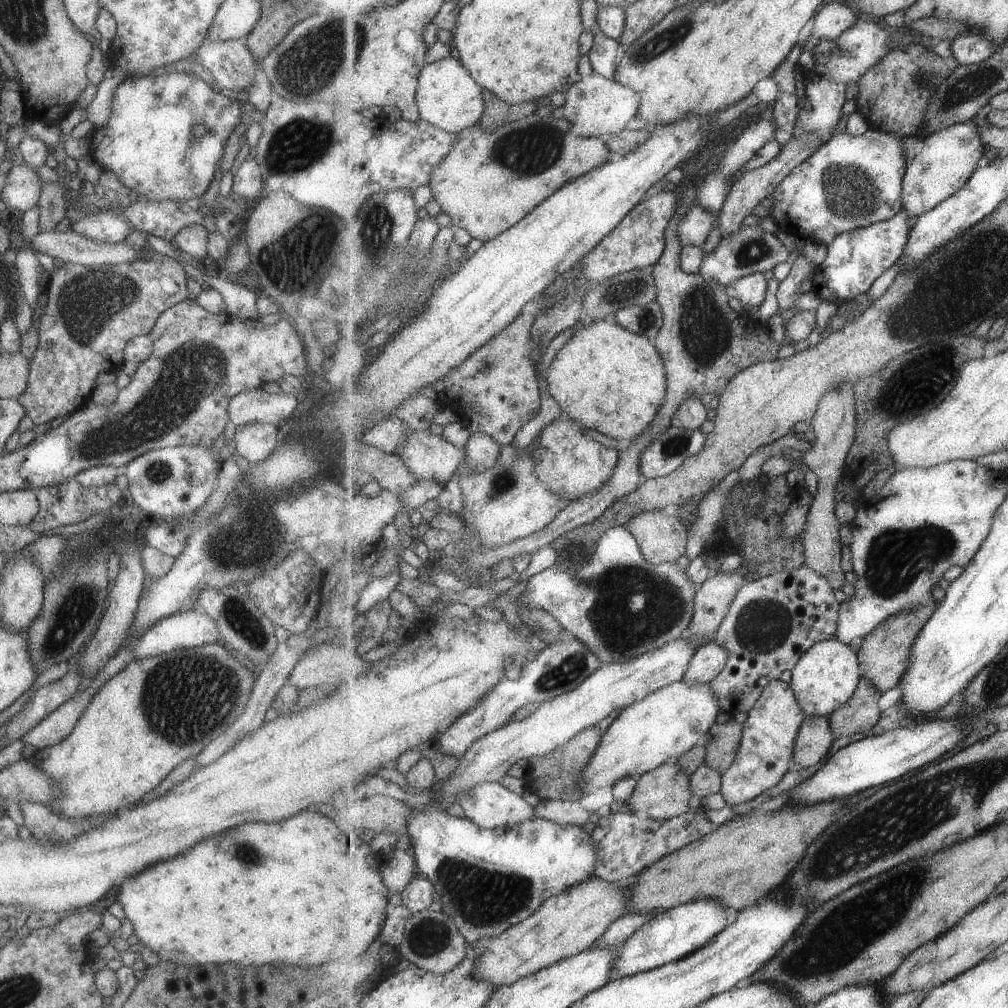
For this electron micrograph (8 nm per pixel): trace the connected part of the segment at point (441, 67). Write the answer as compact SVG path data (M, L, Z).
M455 54L426 64L421 70L416 96L421 120L447 132L463 134L466 129L479 124L479 120L483 118L485 91Z

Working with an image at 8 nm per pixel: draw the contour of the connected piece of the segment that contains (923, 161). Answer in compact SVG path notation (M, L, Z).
M972 121L957 122L941 132L928 135L920 152L908 162L904 176L902 201L909 218L916 221L959 192L979 168L980 160L985 156L985 147L978 126Z

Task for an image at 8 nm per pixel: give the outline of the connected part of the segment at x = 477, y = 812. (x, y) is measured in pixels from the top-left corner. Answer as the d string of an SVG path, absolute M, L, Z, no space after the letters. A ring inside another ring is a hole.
M501 783L478 784L471 795L457 794L457 803L483 829L511 828L536 816L535 807L524 796Z

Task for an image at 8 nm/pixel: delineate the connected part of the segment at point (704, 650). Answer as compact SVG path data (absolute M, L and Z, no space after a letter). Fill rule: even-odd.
M715 642L707 644L698 648L682 680L689 684L711 683L716 675L723 672L726 664L727 650Z

